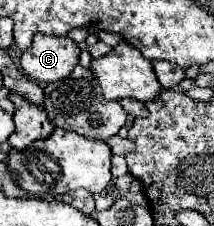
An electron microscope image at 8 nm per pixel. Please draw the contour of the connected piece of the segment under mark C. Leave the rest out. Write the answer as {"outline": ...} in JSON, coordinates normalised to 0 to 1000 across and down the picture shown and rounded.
{"outline":[[[164,150],[145,204],[98,248],[98,301],[164,363],[257,363],[313,345],[369,283],[369,204],[332,168]]]}

